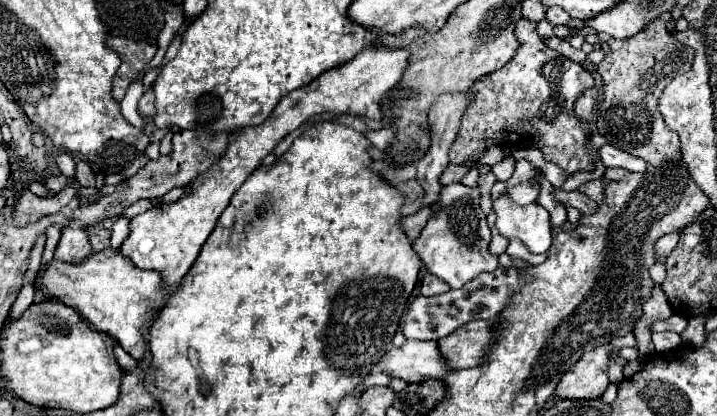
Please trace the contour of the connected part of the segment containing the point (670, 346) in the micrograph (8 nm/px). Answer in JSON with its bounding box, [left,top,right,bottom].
[653,332,682,353]

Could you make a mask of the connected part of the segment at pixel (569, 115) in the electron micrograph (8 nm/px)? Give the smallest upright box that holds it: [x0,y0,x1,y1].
[449,18,595,176]

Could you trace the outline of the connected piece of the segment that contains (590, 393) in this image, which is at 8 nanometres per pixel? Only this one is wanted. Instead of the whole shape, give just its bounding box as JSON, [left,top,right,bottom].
[557,344,613,398]

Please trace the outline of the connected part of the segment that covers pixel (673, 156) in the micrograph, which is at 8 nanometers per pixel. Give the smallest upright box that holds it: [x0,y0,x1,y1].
[597,14,693,166]

